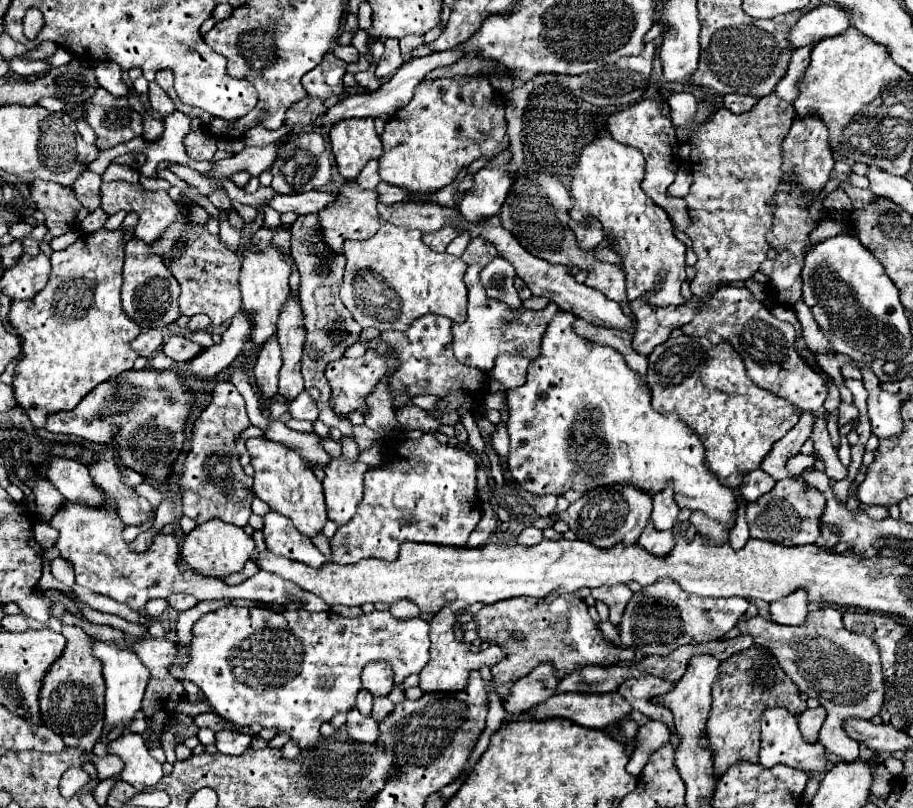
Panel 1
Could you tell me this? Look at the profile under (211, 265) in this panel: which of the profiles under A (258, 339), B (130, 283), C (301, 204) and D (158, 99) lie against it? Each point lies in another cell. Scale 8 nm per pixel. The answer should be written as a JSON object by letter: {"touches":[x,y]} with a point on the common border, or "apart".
{"A":{"touches":[238,282]},"B":{"touches":[178,285]},"C":"apart","D":"apart"}

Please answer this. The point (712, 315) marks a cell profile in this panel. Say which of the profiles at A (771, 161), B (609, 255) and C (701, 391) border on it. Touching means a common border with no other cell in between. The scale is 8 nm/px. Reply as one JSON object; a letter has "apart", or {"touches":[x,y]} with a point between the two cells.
{"A":{"touches":[702,302]},"B":"apart","C":{"touches":[745,368]}}

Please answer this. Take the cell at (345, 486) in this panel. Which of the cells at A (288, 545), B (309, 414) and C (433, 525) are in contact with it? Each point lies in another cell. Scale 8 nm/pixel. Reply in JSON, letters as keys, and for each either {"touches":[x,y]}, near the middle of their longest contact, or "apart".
{"A":"apart","B":"apart","C":{"touches":[361,499]}}

